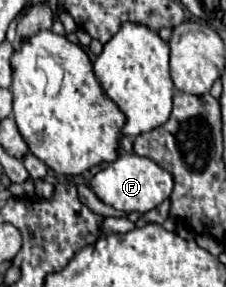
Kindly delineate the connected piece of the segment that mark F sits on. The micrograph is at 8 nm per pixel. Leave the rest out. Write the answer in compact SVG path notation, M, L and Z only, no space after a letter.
M121 153L113 163L109 163L109 167L105 167L103 171L99 171L89 187L95 191L95 195L121 211L139 211L139 213L147 213L151 209L155 209L161 201L165 201L171 191L173 191L173 175L169 171L165 171L161 165L157 165L155 161L147 159L147 157L139 157L139 155L131 155L131 153Z

